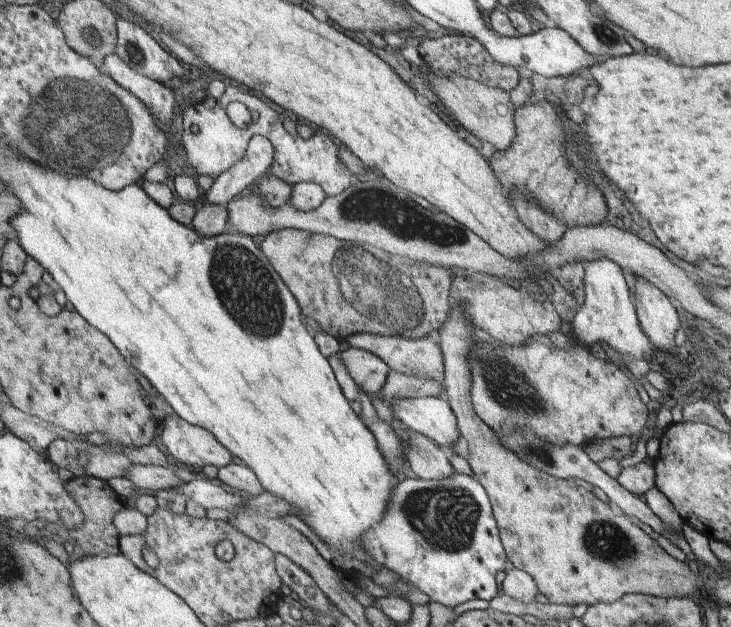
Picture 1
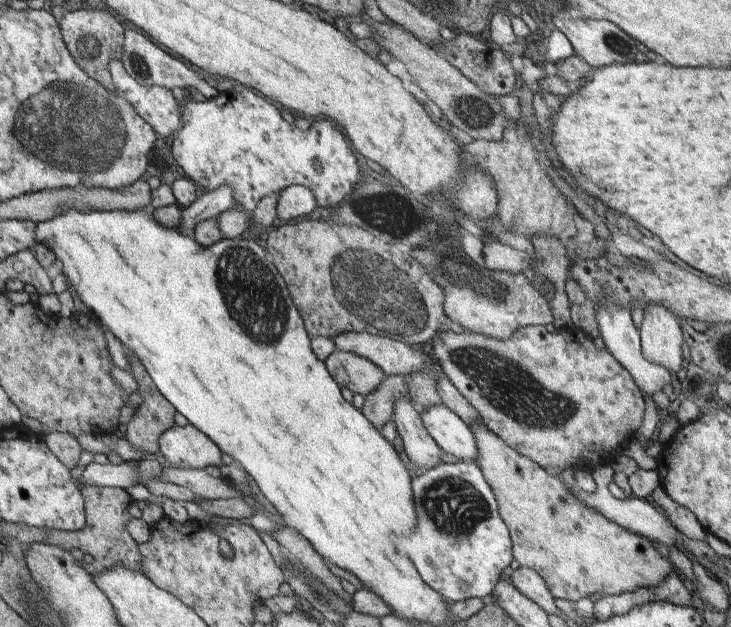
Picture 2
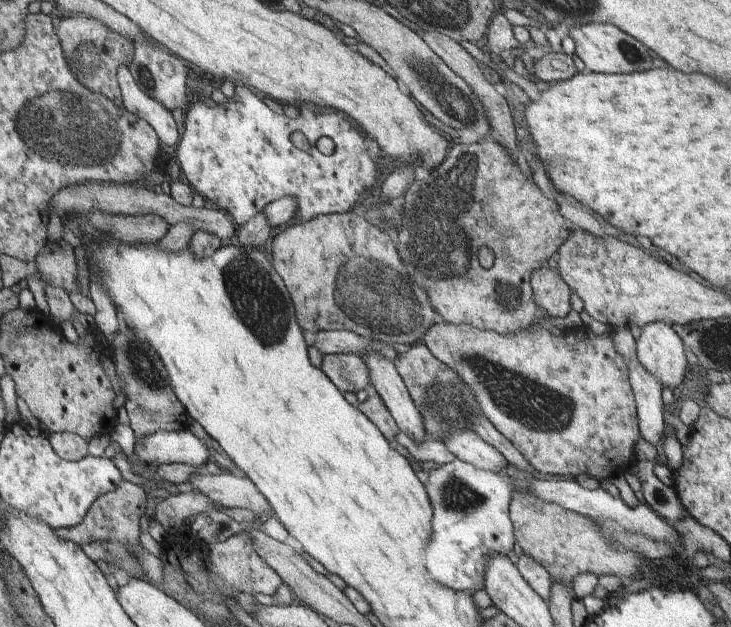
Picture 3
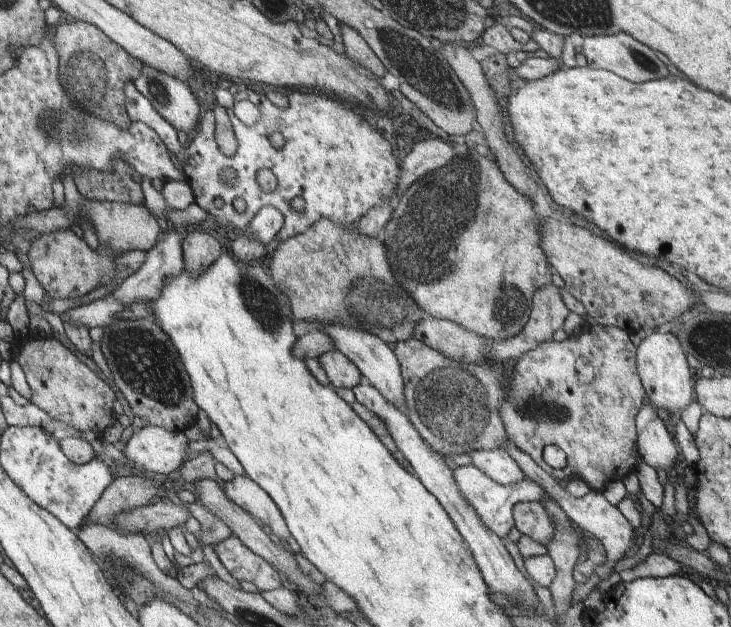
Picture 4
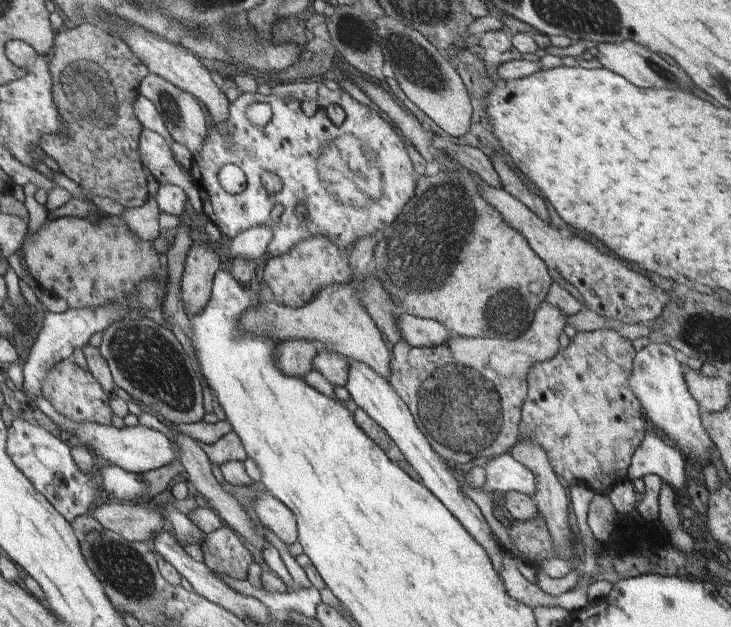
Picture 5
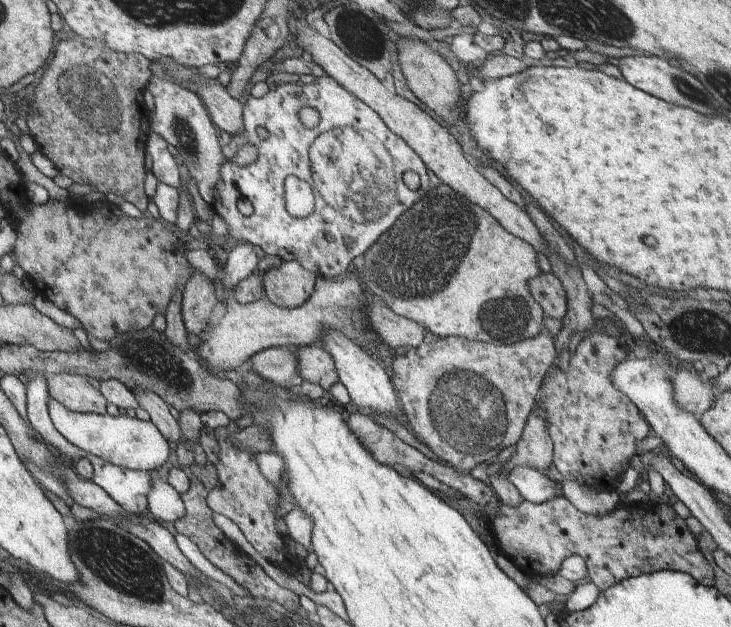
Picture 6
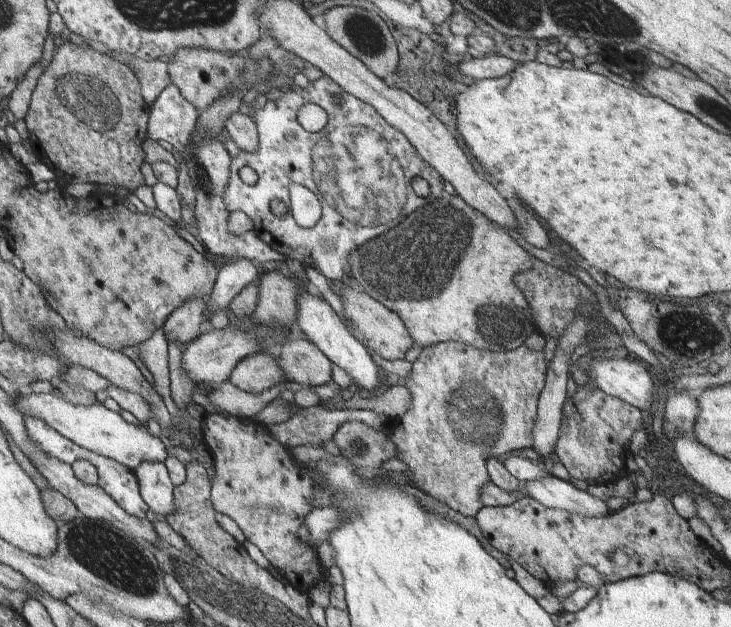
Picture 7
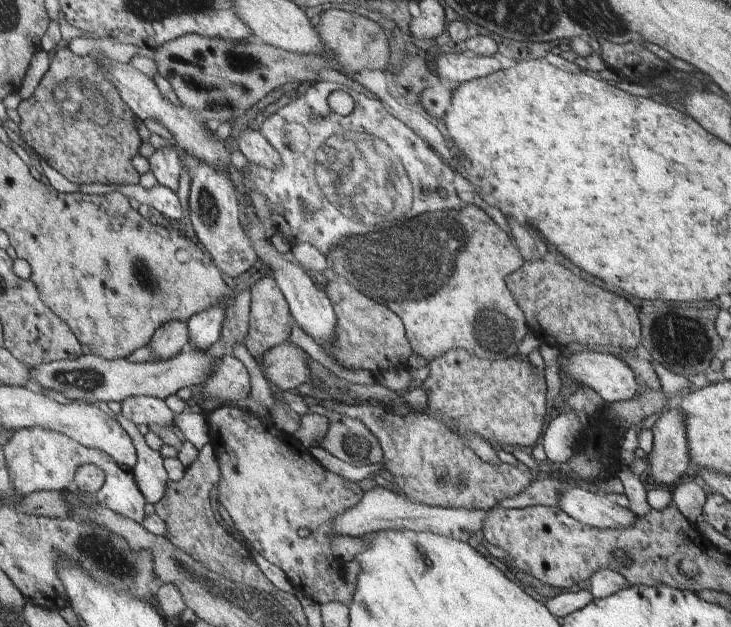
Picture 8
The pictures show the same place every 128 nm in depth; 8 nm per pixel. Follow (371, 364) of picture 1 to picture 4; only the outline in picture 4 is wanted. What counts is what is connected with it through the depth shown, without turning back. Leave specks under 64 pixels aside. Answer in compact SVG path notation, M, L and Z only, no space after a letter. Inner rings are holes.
M330 351L319 358L324 373L334 387L353 389L363 379L358 366L342 352Z

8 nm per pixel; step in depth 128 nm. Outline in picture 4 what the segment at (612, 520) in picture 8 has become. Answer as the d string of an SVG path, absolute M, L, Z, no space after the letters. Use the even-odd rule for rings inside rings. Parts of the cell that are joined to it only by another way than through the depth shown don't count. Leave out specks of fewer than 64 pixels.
M482 448L468 453L468 456L472 465L482 469L487 476L500 484L516 484L526 478L524 472L520 472L520 465L516 464L516 460L504 449Z

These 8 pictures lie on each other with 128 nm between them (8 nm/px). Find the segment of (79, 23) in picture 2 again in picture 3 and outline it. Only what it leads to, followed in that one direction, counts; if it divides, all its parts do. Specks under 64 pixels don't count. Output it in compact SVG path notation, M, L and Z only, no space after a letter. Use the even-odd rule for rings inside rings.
M87 16L63 18L58 26L59 40L67 53L67 64L73 75L93 93L110 99L119 109L123 108L123 95L119 87L118 72L128 67L135 56L135 44L109 29L102 21Z

